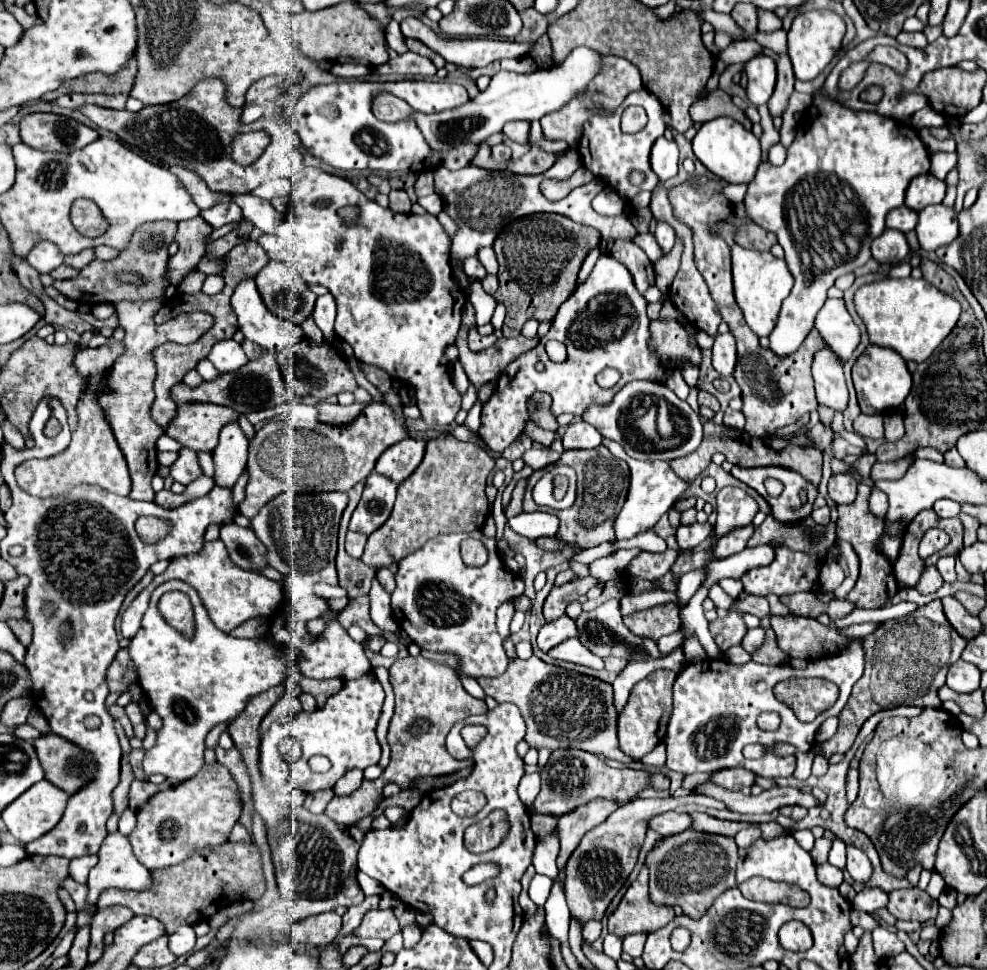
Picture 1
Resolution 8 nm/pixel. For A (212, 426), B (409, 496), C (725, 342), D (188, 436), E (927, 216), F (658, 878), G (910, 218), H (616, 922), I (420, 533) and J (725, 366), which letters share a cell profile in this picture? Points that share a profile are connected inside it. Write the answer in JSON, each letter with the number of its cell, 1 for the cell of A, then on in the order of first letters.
{"A":1,"B":2,"C":3,"D":1,"E":4,"F":5,"G":6,"H":7,"I":2,"J":3}

